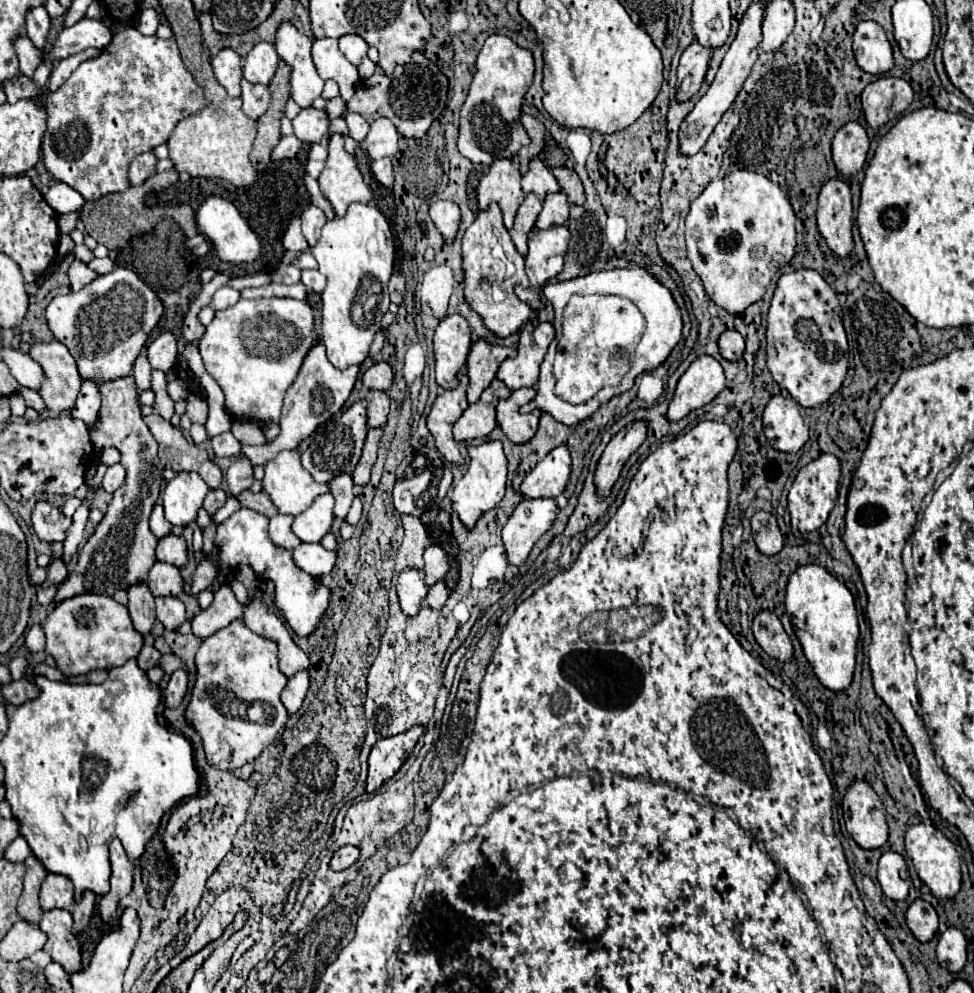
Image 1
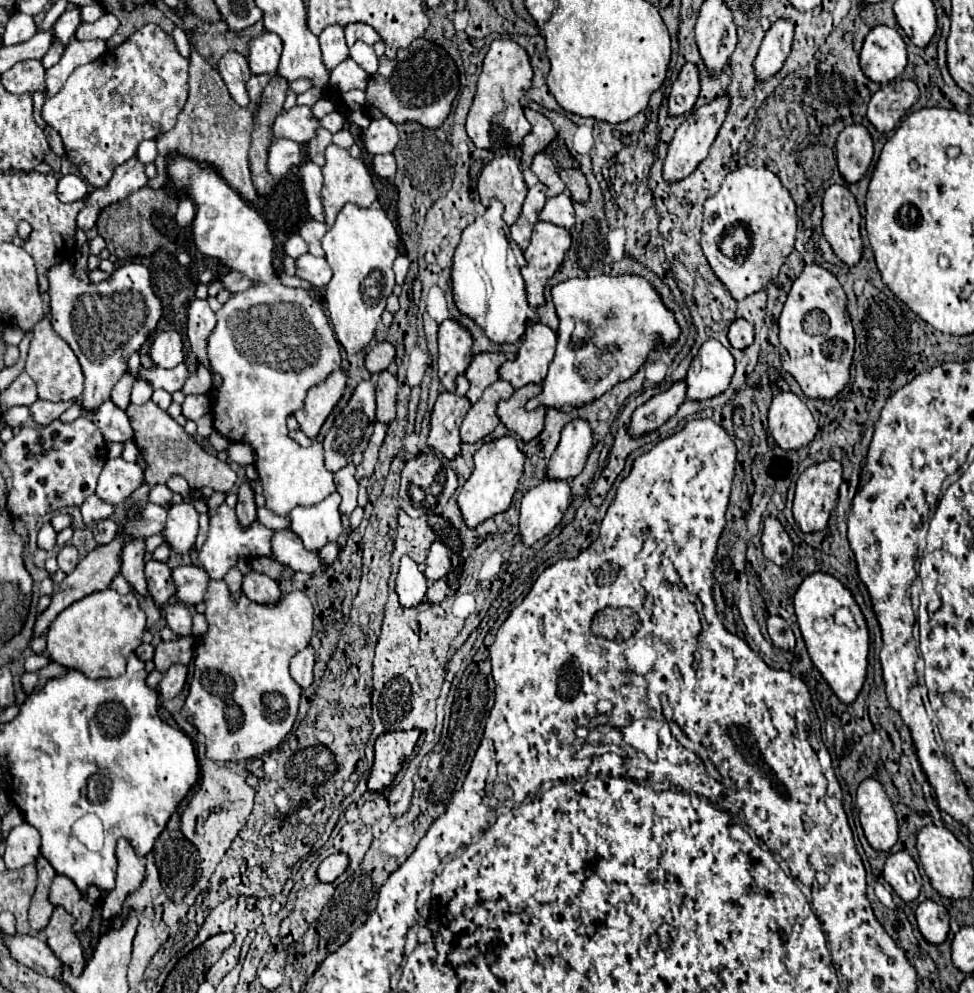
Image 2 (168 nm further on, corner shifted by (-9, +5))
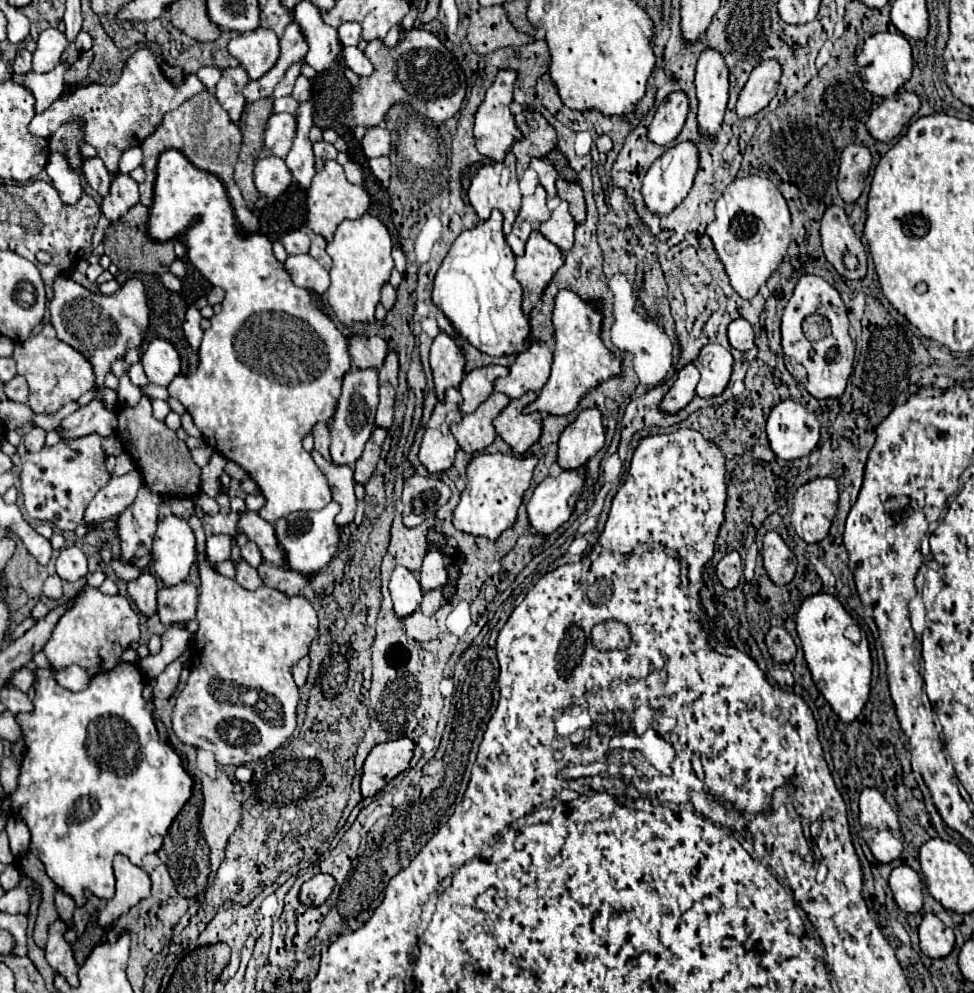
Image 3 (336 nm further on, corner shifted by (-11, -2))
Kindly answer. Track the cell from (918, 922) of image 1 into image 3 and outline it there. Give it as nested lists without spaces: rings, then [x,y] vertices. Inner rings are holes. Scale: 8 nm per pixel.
[[[924,913],[918,927],[920,949],[932,959],[946,957],[954,947],[954,931],[946,927],[934,913]]]

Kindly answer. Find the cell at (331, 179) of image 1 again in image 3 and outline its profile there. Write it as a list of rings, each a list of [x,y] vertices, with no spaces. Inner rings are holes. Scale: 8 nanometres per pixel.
[[[326,161],[324,169],[314,177],[308,191],[308,227],[322,235],[326,241],[332,239],[336,227],[344,219],[360,219],[370,207],[370,195],[362,185],[354,185],[346,179],[344,169],[338,161]]]

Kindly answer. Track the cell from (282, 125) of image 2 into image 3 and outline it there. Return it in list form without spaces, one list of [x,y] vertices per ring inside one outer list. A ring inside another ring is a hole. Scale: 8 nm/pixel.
[[[274,113],[266,125],[266,147],[278,155],[286,157],[292,149],[292,141],[296,137],[296,117],[290,113]]]

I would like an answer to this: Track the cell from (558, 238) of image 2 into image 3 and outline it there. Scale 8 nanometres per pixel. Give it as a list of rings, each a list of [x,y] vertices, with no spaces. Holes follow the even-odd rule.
[[[532,231],[526,243],[526,253],[516,259],[514,269],[514,275],[524,289],[522,311],[526,315],[530,315],[530,311],[536,307],[550,279],[562,265],[564,265],[562,249],[548,241],[542,233]]]

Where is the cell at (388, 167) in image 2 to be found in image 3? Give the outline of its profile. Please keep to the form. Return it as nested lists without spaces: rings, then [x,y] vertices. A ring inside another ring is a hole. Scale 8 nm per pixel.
[[[378,157],[378,159],[370,159],[370,169],[372,173],[380,179],[380,181],[388,181],[390,179],[390,159],[388,157]]]

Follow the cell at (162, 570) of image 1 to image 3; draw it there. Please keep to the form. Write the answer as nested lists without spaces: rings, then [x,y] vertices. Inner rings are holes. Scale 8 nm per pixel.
[[[142,573],[128,583],[128,593],[138,605],[140,613],[152,617],[158,611],[158,579],[152,573]]]

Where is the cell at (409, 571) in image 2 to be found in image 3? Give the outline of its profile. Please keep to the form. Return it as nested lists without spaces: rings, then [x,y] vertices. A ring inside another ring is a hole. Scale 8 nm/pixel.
[[[396,567],[390,577],[390,595],[394,601],[394,613],[398,617],[412,615],[422,603],[422,587],[418,575],[406,567]]]

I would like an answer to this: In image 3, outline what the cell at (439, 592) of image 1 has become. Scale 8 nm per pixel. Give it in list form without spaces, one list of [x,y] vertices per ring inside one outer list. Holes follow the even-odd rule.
[[[432,589],[432,591],[426,591],[426,593],[424,593],[424,599],[422,599],[422,603],[420,603],[420,611],[422,611],[424,615],[434,615],[442,605],[444,605],[442,589]]]

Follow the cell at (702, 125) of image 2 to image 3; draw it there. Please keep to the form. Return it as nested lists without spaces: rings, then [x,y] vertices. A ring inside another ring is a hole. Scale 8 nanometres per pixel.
[[[682,141],[666,149],[666,153],[652,163],[642,183],[642,195],[644,195],[644,203],[648,203],[648,209],[660,215],[670,213],[676,205],[682,203],[682,199],[692,189],[698,169],[700,169],[700,159],[698,159],[698,147],[694,141]]]

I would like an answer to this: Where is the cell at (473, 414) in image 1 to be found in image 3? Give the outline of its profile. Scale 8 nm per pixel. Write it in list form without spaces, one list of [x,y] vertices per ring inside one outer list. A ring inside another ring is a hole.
[[[496,391],[474,413],[464,415],[460,423],[452,425],[452,435],[456,437],[458,445],[472,455],[484,451],[496,437],[496,429],[492,423],[508,403],[510,397]]]

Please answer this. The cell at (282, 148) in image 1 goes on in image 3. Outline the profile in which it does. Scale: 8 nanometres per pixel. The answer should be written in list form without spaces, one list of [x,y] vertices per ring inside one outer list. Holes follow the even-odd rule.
[[[270,155],[258,159],[254,169],[254,183],[262,195],[266,195],[268,199],[276,199],[292,183],[292,173],[284,159]]]

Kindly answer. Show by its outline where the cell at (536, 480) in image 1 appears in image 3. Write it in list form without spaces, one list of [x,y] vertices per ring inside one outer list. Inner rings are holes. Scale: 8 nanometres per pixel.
[[[584,409],[560,435],[558,465],[564,471],[580,469],[602,447],[604,447],[602,415],[598,409]]]

